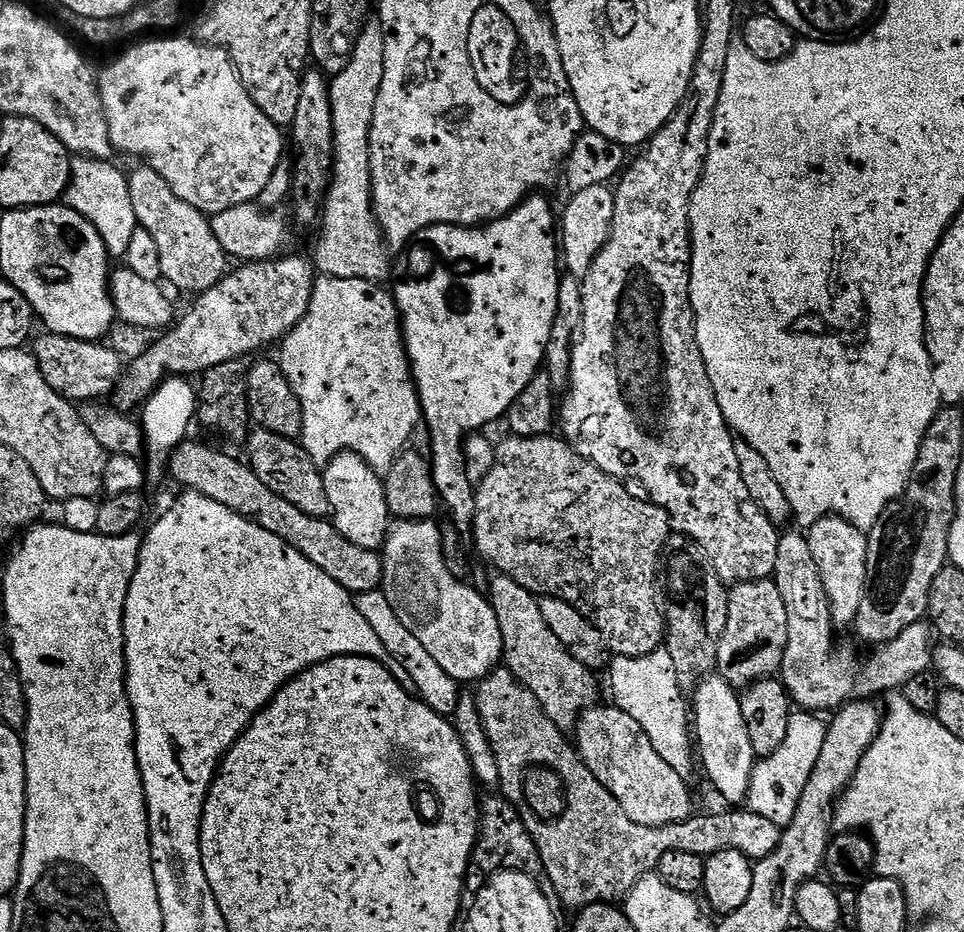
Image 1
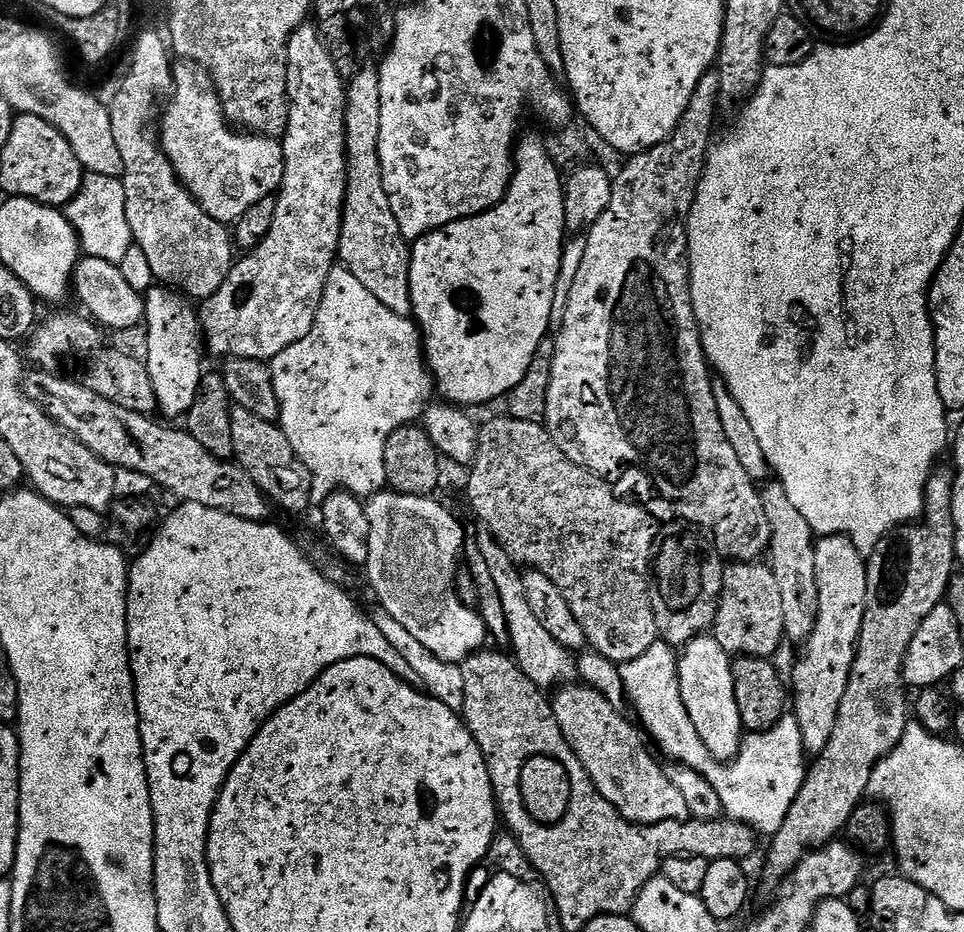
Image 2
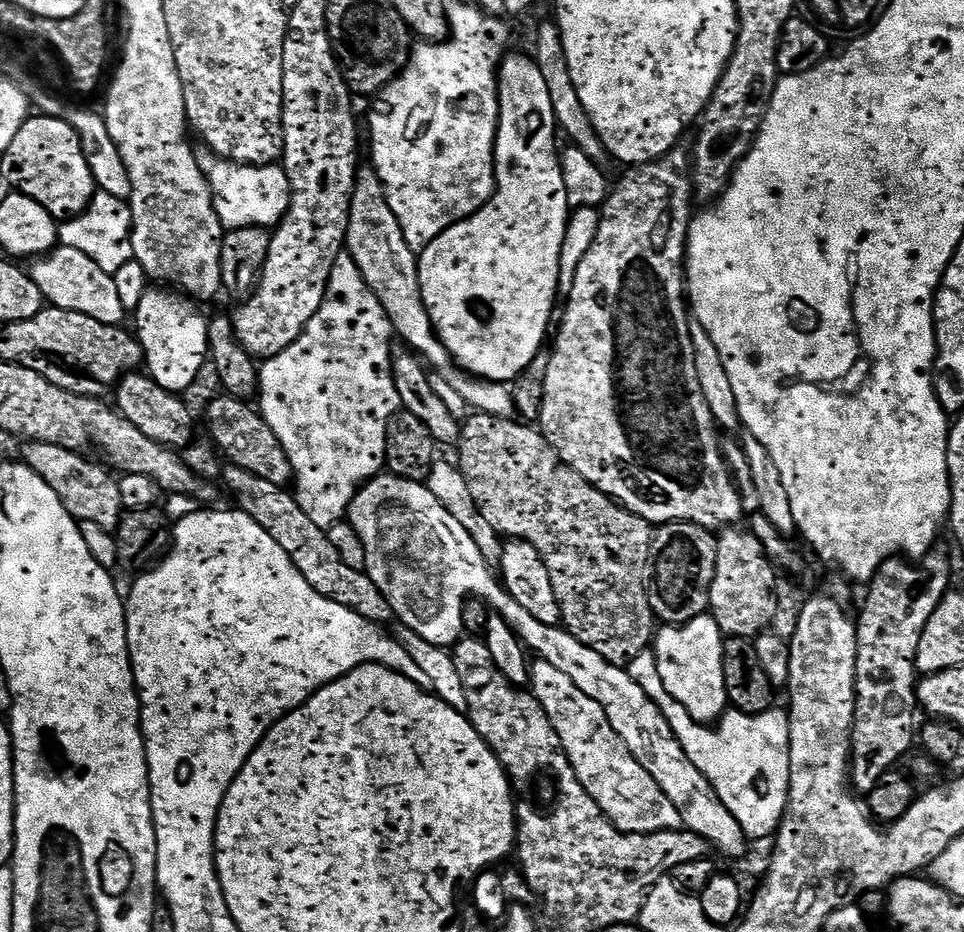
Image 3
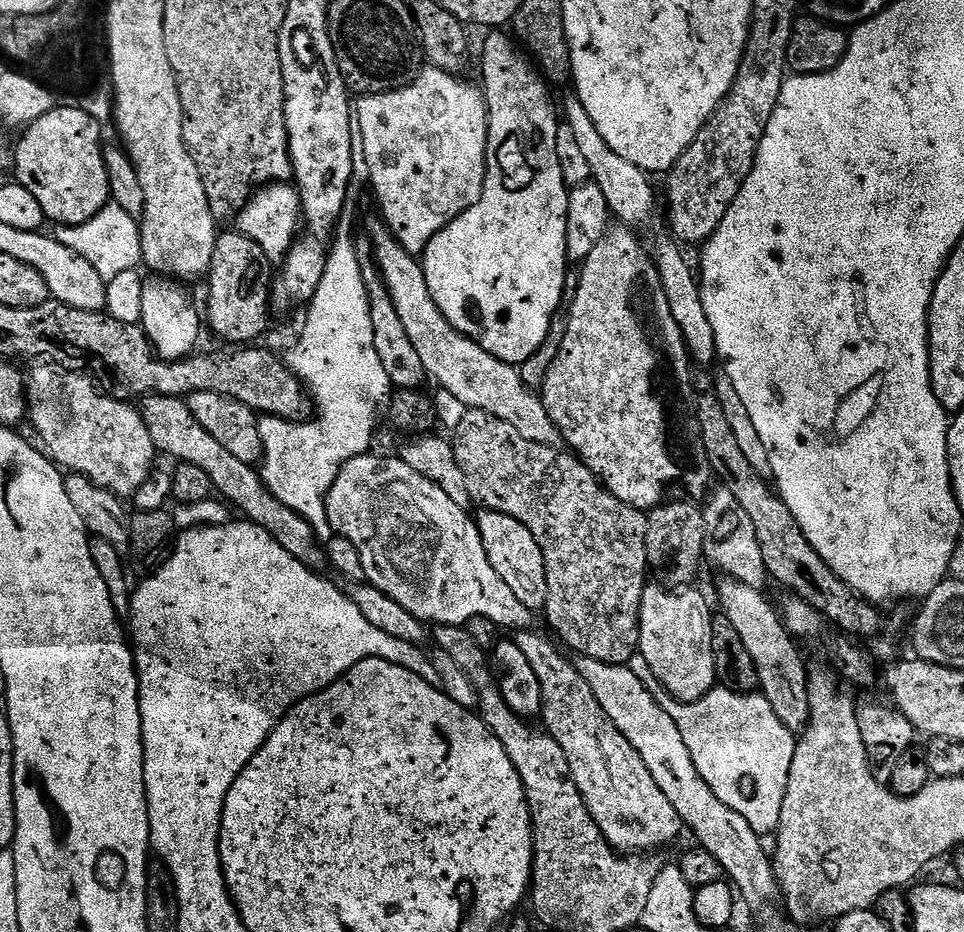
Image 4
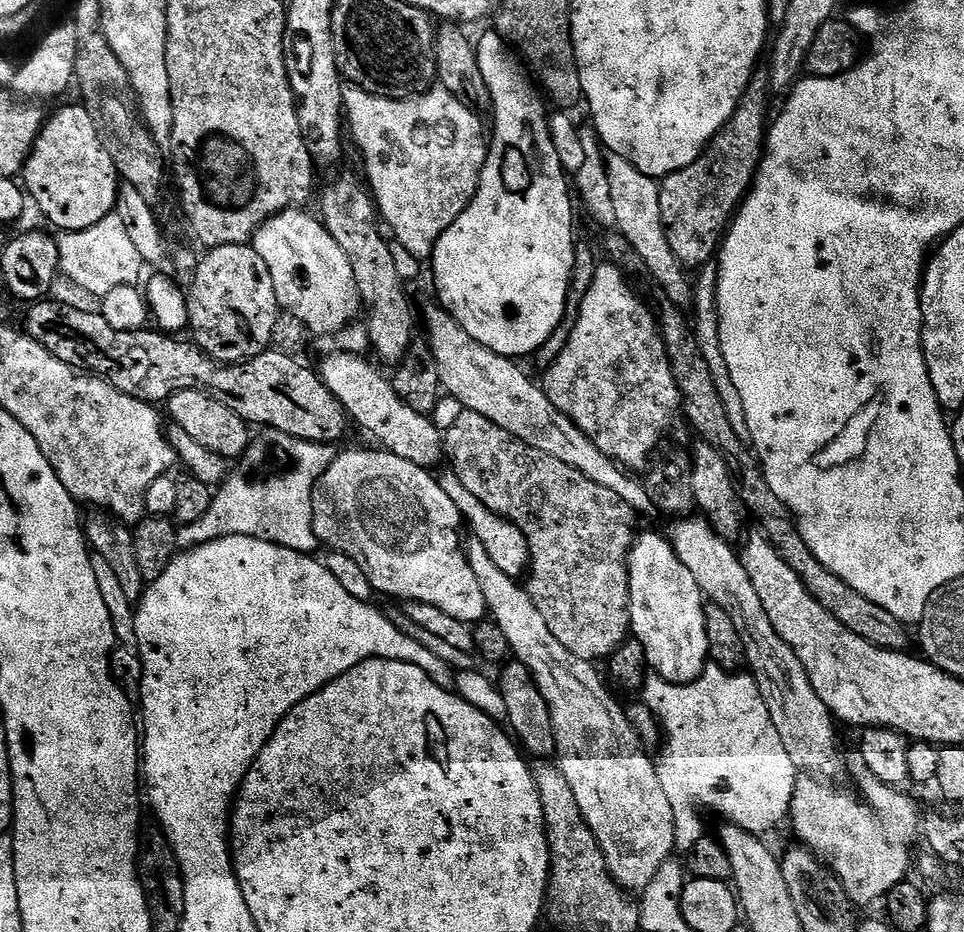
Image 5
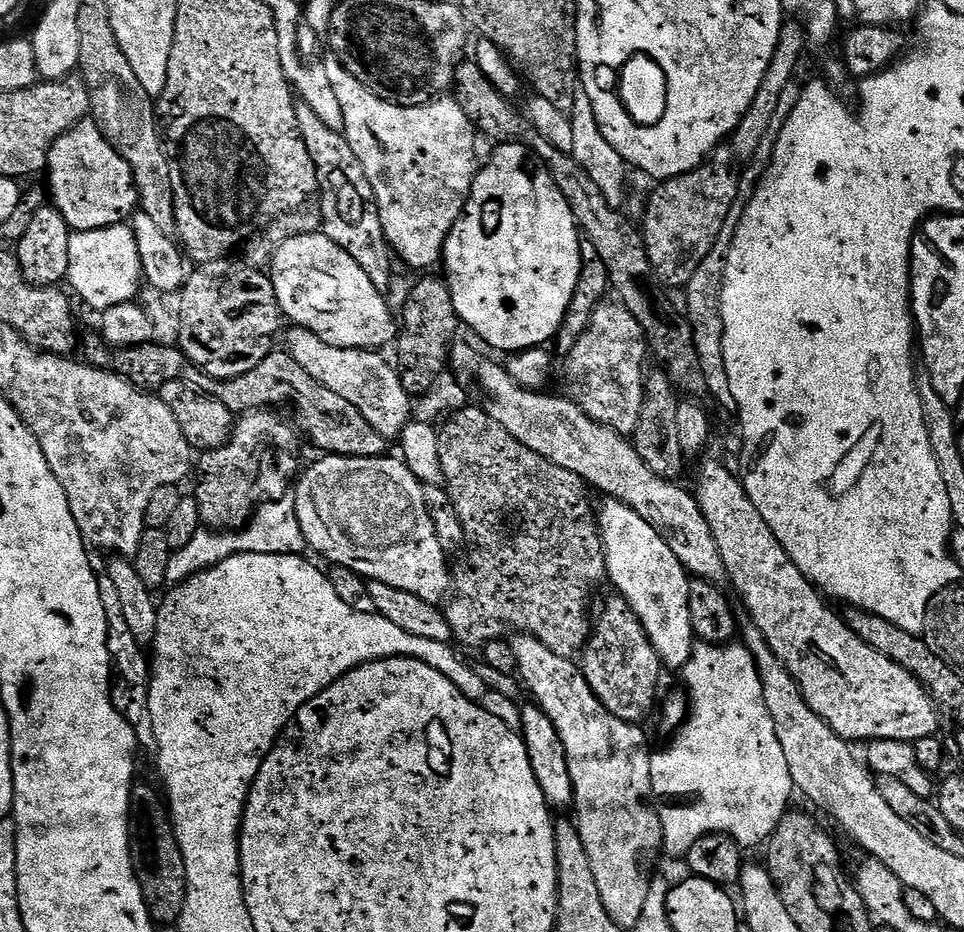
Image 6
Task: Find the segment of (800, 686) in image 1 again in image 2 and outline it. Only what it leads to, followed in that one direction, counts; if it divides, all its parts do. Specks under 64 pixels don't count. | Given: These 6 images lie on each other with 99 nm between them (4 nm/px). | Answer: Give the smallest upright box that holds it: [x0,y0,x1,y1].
[760,482,817,641]

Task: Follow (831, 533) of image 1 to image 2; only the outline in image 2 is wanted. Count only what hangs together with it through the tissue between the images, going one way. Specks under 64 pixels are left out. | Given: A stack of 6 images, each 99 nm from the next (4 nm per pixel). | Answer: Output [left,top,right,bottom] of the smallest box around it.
[790,536,868,754]

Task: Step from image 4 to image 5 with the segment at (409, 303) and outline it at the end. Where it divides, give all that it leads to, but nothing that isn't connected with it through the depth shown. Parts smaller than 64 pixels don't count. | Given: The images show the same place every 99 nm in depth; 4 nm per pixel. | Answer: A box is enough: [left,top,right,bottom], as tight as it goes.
[422,303,653,513]

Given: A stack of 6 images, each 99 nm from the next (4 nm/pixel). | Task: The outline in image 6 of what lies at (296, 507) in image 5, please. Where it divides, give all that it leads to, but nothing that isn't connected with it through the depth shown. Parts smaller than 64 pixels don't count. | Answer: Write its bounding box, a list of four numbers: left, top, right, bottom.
[166,498,309,586]

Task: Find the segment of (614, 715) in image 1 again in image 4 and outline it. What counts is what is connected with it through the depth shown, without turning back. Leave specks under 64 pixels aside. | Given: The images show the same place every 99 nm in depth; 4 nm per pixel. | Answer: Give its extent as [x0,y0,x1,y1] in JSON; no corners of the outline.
[515,630,682,854]

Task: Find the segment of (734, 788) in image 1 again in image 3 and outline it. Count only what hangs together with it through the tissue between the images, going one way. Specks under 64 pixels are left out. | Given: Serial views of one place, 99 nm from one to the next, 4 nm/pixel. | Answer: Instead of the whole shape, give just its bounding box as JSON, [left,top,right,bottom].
[654,614,729,725]

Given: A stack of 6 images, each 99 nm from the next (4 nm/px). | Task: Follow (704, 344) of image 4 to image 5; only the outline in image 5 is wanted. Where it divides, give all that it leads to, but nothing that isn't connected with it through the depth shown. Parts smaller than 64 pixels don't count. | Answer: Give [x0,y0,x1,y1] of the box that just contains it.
[604,152,693,310]

